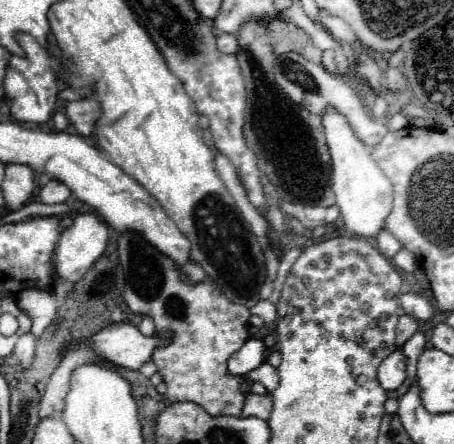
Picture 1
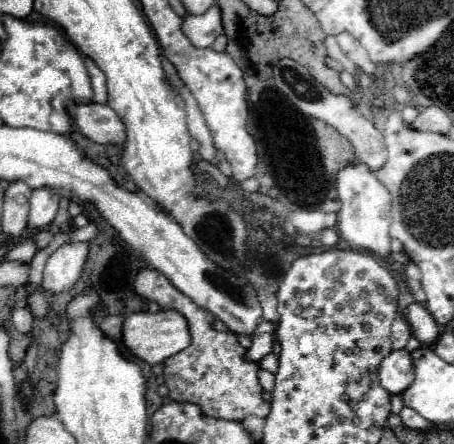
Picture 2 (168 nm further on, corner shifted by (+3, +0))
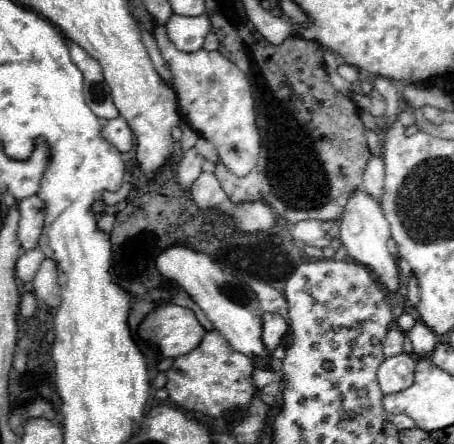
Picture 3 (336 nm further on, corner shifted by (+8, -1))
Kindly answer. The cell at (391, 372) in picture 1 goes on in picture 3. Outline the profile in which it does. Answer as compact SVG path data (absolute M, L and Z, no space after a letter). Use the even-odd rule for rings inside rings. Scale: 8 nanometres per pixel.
M400 353L394 357L386 357L378 369L378 383L384 395L404 391L412 385L416 371L416 359L412 355Z

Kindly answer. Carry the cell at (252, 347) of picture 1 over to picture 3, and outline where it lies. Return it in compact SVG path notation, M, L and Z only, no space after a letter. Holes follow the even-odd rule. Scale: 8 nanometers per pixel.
M264 313L262 339L270 351L274 351L282 343L286 333L288 333L288 323L284 317L280 317L276 313Z

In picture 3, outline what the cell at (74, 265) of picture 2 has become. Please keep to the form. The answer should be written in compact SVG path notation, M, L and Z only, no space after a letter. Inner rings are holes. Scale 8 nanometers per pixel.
M44 259L36 277L34 277L34 293L40 301L44 301L48 307L60 305L60 287L58 287L58 271L56 263L52 259Z

